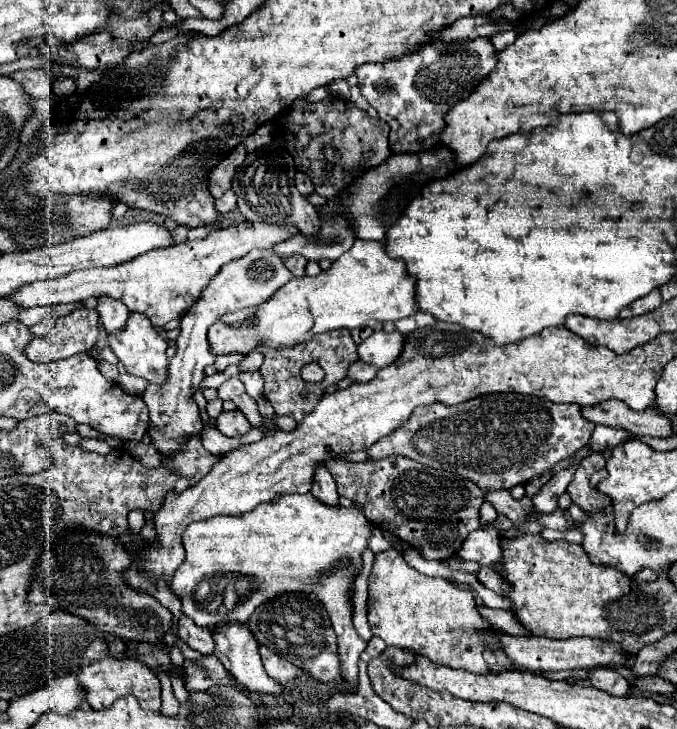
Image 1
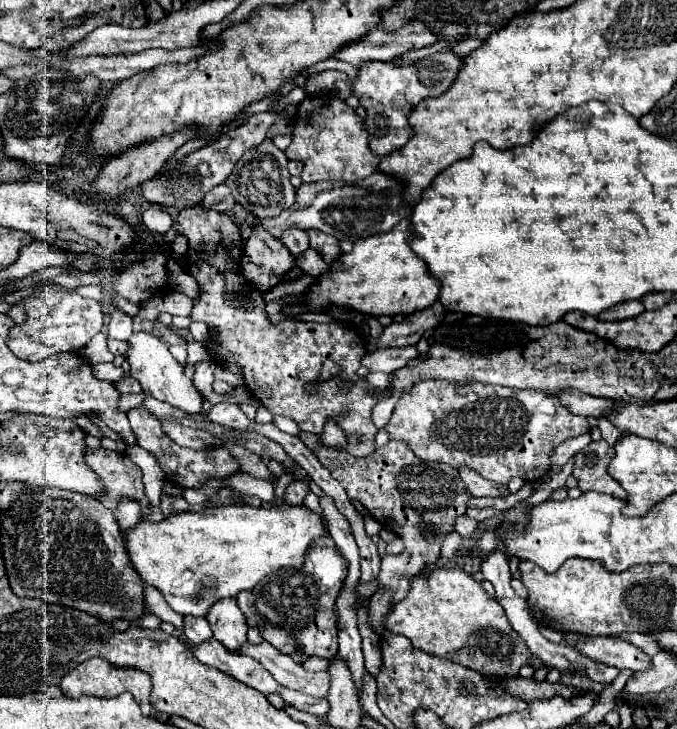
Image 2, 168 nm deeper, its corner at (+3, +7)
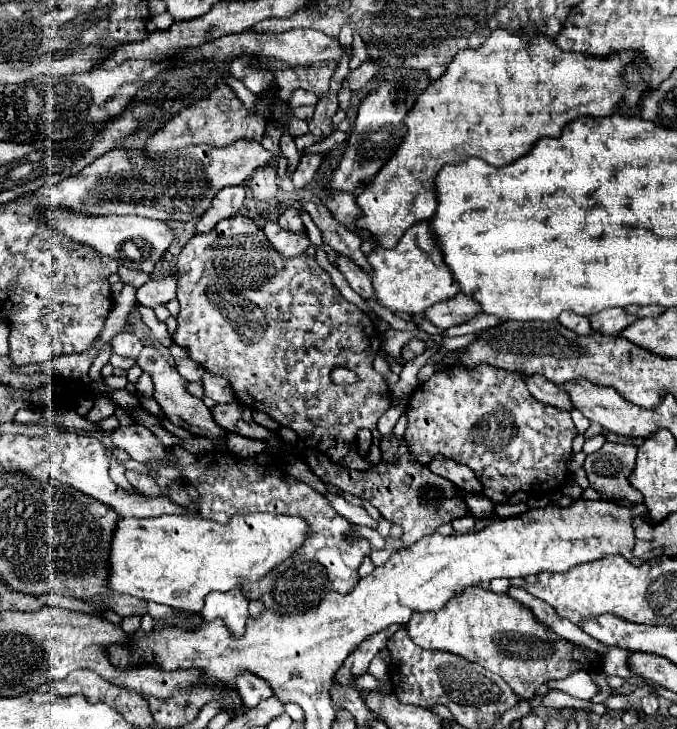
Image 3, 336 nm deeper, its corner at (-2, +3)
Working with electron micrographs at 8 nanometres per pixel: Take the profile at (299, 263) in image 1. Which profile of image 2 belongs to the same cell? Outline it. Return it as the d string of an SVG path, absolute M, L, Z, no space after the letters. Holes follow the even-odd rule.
M295 225L283 231L281 241L289 247L289 251L291 251L293 255L299 255L299 253L303 253L303 251L309 247L309 237L307 237L307 233L305 233L303 229L295 227Z

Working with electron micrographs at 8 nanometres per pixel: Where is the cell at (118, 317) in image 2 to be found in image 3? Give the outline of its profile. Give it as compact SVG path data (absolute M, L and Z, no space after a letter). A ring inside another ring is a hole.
M118 333L114 339L112 339L112 351L116 355L122 355L122 357L138 357L140 351L142 351L142 341L134 335L134 333Z

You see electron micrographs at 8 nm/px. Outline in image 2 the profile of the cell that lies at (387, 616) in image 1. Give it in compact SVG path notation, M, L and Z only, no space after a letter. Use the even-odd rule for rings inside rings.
M439 567L439 569L429 571L427 575L415 577L411 581L409 595L393 607L393 613L389 613L389 631L405 635L413 643L413 647L417 647L429 655L437 655L437 657L461 663L465 667L477 669L479 673L501 677L501 679L517 677L519 669L525 665L529 665L533 669L549 667L549 665L541 663L541 659L535 657L529 651L529 647L525 645L525 641L521 641L521 637L513 631L501 605L481 587L479 581L475 581L471 575L467 575L459 567Z

